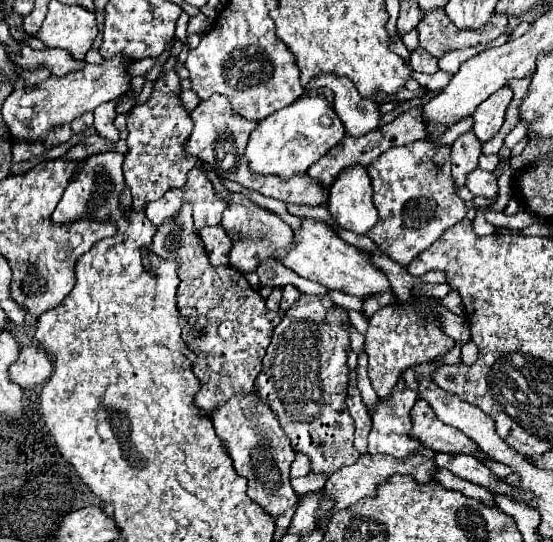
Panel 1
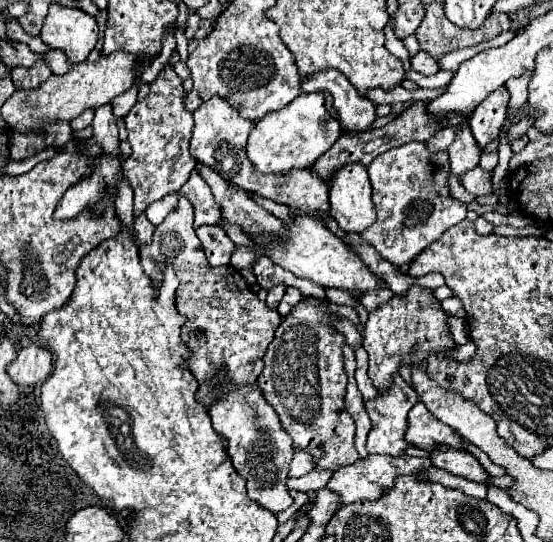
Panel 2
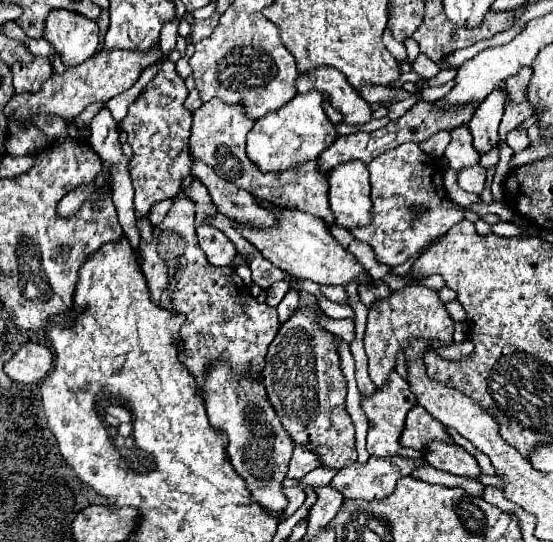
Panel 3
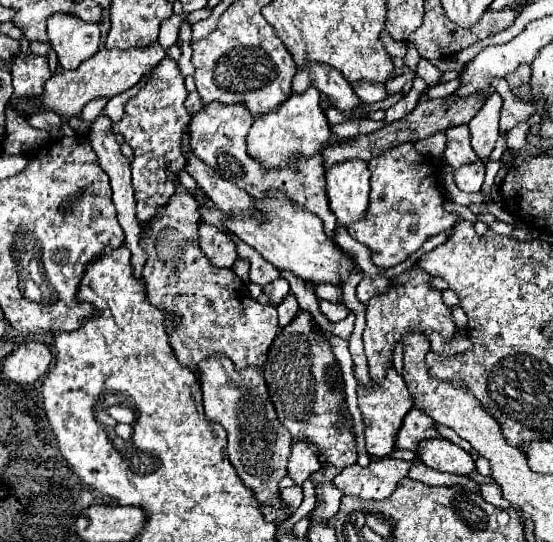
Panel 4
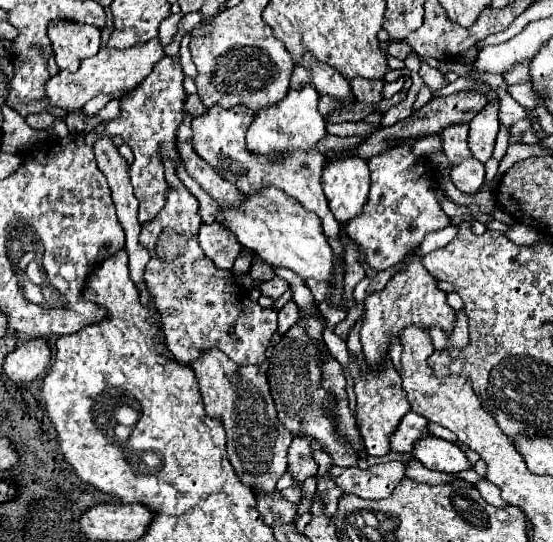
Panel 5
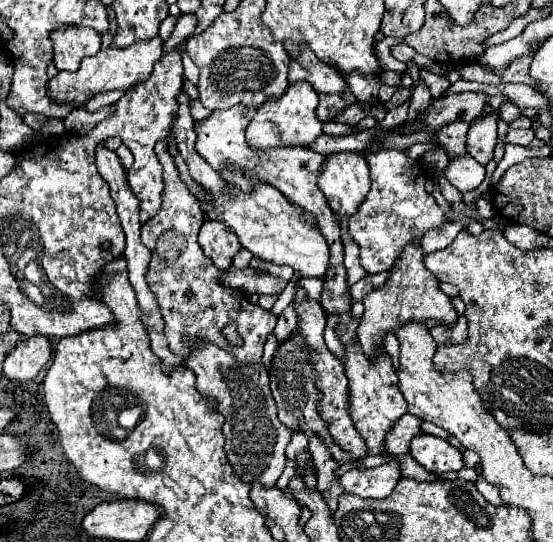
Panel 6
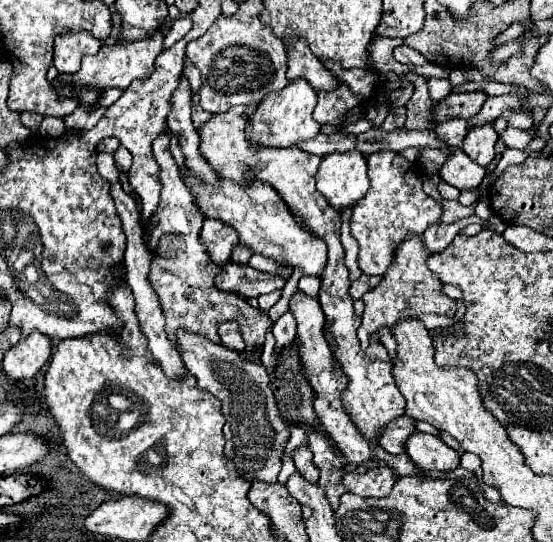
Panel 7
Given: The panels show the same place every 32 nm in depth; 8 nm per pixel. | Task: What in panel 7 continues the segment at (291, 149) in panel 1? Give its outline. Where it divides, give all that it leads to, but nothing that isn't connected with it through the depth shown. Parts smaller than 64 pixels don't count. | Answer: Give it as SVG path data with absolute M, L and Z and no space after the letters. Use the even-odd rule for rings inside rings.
M302 78L296 80L296 82L290 82L282 90L282 94L274 92L274 94L264 96L264 100L256 108L256 112L250 120L250 126L246 130L248 140L254 142L254 144L260 144L260 146L296 146L298 142L316 138L320 134L320 124L312 116L316 102L318 102L318 96L316 96L314 88ZM266 120L278 120L280 128L274 128Z

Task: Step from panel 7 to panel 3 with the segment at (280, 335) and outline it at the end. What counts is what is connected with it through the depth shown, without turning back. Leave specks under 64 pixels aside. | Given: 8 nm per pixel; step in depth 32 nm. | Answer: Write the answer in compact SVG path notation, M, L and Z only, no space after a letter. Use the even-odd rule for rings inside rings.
M292 288L292 290L282 298L282 302L278 304L278 316L280 316L280 322L286 322L286 318L298 308L298 304L300 304L300 294Z

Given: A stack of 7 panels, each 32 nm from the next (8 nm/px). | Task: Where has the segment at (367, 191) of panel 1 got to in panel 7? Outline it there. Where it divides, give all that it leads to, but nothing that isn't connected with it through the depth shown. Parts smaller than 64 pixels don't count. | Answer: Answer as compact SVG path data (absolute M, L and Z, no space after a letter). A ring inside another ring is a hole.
M344 152L344 154L328 154L322 158L318 174L316 174L316 188L326 196L330 206L338 212L342 210L354 210L356 202L366 196L366 190L370 188L370 178L368 178L368 166L366 158L360 152Z

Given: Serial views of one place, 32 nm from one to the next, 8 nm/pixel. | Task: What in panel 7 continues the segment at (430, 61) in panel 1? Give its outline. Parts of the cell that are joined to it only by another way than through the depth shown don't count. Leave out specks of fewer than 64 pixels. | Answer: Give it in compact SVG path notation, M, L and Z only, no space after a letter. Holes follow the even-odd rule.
M426 78L428 82L428 90L430 90L430 98L434 102L440 102L442 98L446 98L450 94L450 80L444 80L444 78Z

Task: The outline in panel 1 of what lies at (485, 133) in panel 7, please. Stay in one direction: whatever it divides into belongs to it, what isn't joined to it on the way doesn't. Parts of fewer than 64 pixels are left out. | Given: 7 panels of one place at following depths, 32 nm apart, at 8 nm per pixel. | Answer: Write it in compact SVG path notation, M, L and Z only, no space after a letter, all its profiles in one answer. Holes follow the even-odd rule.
M506 86L506 88L498 90L496 94L492 94L486 102L482 102L482 106L478 106L478 110L474 112L472 130L482 142L490 140L504 124L504 112L506 112L508 104L512 102L512 96L514 96L512 88Z

